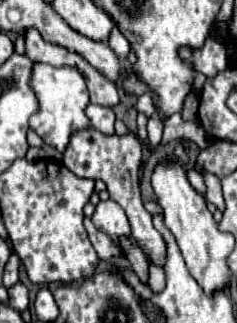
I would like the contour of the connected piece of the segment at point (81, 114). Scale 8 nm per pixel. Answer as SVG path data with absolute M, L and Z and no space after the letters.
M33 64L33 74L31 74L31 90L35 92L41 112L31 118L31 128L43 138L47 146L57 148L59 152L65 152L69 138L85 128L91 128L89 118L85 116L85 106L89 104L89 92L85 86L83 76L71 68L71 66L61 66L55 68L51 64Z

